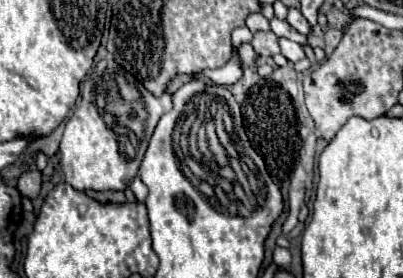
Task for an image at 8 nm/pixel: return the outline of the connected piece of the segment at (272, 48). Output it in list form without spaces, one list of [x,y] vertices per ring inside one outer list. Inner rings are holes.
[[[259,31],[259,33],[253,33],[253,47],[259,55],[271,57],[279,53],[279,39],[273,31]]]

